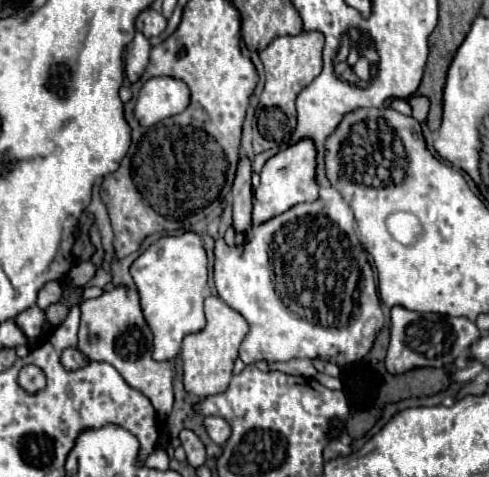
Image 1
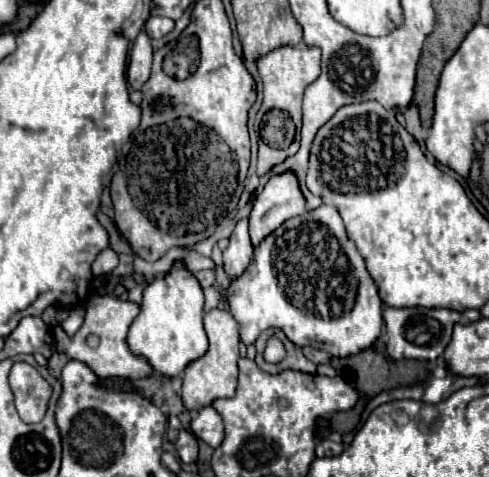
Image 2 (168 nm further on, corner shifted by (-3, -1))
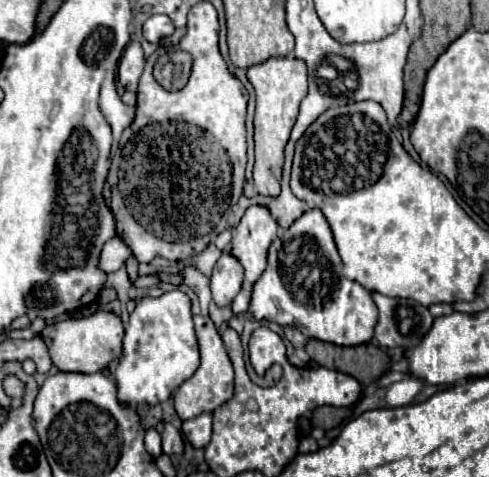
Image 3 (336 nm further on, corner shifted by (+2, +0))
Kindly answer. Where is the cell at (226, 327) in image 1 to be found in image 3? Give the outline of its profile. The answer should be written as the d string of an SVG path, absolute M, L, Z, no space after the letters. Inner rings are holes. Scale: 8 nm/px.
M195 315L193 323L195 323L197 341L199 341L201 365L193 373L193 377L189 377L175 393L175 409L183 421L193 419L201 413L213 413L217 407L225 405L233 397L233 367L231 367L231 361L229 361L229 355L225 351L219 331L215 329L215 325L209 317Z

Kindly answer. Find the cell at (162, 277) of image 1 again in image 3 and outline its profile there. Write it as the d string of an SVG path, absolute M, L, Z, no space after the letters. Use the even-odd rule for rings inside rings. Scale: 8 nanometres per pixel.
M169 291L157 299L139 299L125 325L123 355L115 367L119 403L125 407L163 403L197 371L197 367L199 347L193 329L189 297L181 291Z

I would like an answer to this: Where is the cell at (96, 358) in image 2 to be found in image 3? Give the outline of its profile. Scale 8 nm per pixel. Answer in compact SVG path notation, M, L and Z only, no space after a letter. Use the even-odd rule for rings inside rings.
M97 311L95 315L81 319L65 319L53 325L47 325L41 333L53 365L65 373L97 373L105 369L113 359L121 357L121 339L123 323L117 315L107 311Z

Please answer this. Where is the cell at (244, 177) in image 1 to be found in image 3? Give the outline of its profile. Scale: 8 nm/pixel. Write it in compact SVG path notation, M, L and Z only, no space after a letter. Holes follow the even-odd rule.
M223 253L211 275L211 293L217 307L229 307L243 283L243 271L237 259Z

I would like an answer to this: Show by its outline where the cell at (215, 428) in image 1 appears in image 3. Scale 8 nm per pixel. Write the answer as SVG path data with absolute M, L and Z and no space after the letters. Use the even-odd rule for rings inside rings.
M201 413L193 419L183 421L183 435L185 439L195 447L195 449L203 449L209 441L211 441L211 415L209 413Z

